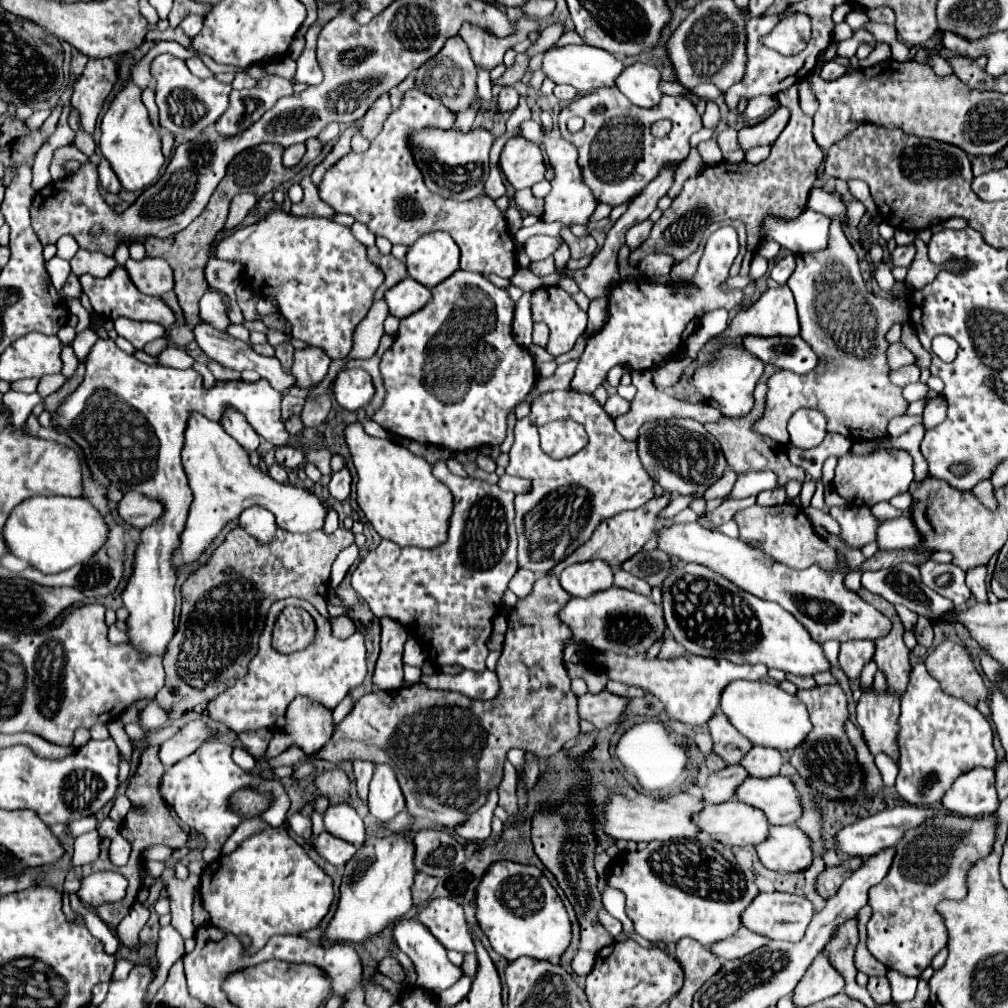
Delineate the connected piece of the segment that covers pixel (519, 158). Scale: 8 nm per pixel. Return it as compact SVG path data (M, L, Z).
M511 138L505 142L499 156L499 168L515 190L531 188L545 178L541 148L527 138Z

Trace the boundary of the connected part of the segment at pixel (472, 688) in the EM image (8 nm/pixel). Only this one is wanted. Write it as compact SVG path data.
M463 670L457 676L449 674L431 674L431 676L421 676L419 682L427 684L429 688L443 688L443 690L455 690L461 692L469 698L475 700L493 700L499 694L499 680L493 670L483 670L483 672L471 672Z

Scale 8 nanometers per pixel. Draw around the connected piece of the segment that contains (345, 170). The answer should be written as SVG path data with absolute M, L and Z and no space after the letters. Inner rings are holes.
M417 88L403 94L401 106L389 114L381 132L371 140L369 150L355 154L349 152L335 166L331 166L319 184L319 196L331 204L339 214L349 214L369 226L375 236L385 236L391 244L413 246L413 242L429 232L449 232L461 248L461 270L479 274L497 274L511 278L517 272L515 242L507 232L507 220L489 196L477 196L469 202L445 200L429 192L423 176L409 152L409 132L425 126L451 128L455 114L443 108L439 100L425 96ZM507 232L507 240L505 240Z

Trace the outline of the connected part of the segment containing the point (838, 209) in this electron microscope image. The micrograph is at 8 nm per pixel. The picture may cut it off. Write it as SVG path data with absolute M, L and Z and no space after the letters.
M813 188L811 194L809 194L807 208L815 210L815 212L821 212L821 214L827 214L827 216L837 216L841 220L841 226L845 230L849 230L847 210L845 210L845 204L843 204L839 194L835 194L835 192L829 194L823 188Z

